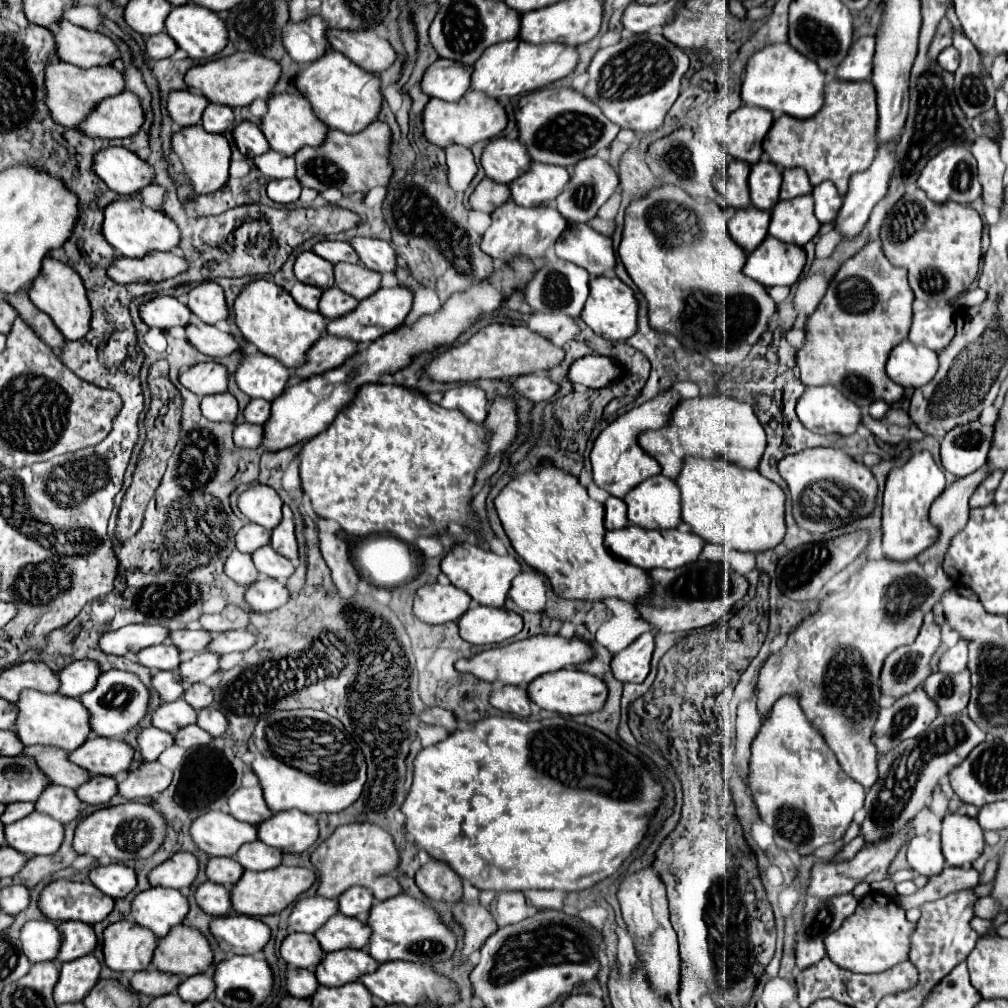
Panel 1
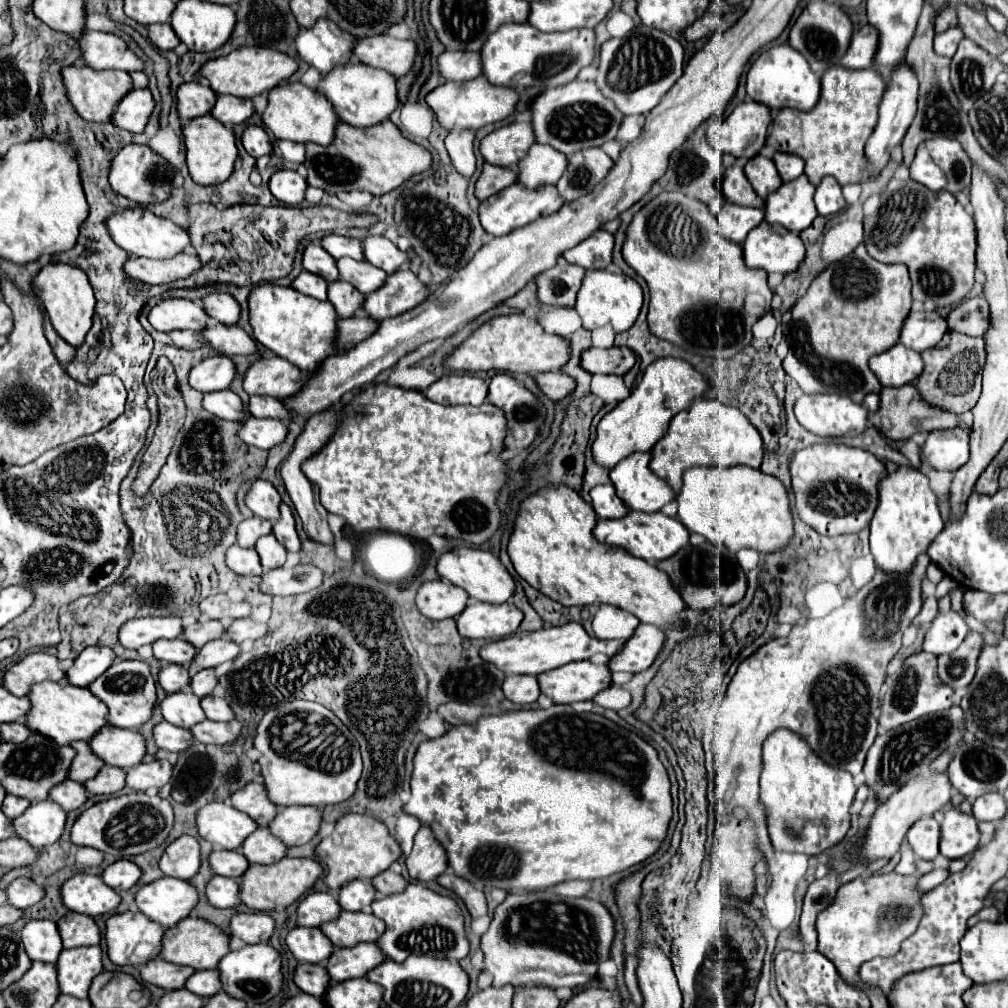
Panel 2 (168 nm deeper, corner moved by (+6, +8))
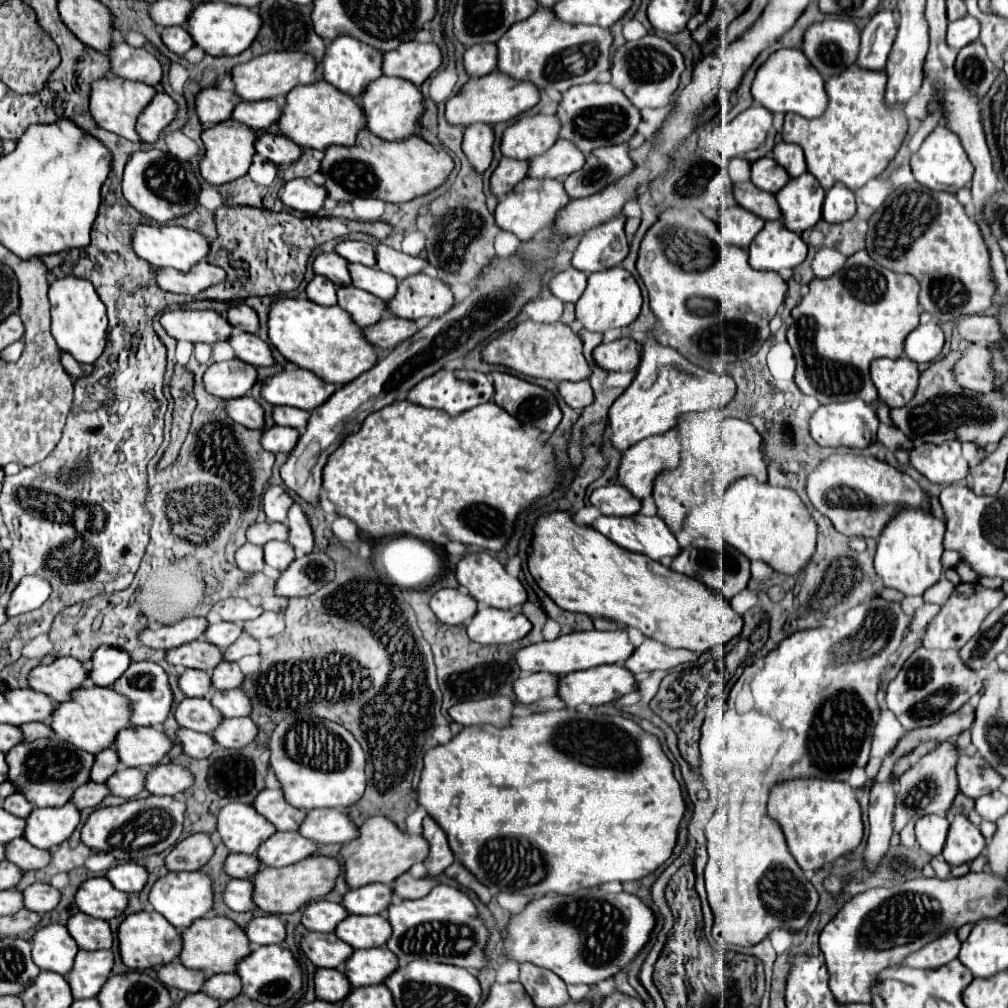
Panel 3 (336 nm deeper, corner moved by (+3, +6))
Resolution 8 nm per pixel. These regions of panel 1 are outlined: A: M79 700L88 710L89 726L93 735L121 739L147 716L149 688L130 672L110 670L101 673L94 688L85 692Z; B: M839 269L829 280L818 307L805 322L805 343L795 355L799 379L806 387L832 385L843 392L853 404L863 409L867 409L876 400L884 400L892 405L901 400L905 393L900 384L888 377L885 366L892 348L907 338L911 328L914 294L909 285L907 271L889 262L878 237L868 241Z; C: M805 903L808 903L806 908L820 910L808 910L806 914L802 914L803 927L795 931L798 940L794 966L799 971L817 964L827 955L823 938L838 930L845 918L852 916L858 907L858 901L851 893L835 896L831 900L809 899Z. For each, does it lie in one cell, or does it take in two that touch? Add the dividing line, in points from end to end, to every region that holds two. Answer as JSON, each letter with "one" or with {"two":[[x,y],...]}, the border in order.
{"A":"one","B":"one","C":"one"}

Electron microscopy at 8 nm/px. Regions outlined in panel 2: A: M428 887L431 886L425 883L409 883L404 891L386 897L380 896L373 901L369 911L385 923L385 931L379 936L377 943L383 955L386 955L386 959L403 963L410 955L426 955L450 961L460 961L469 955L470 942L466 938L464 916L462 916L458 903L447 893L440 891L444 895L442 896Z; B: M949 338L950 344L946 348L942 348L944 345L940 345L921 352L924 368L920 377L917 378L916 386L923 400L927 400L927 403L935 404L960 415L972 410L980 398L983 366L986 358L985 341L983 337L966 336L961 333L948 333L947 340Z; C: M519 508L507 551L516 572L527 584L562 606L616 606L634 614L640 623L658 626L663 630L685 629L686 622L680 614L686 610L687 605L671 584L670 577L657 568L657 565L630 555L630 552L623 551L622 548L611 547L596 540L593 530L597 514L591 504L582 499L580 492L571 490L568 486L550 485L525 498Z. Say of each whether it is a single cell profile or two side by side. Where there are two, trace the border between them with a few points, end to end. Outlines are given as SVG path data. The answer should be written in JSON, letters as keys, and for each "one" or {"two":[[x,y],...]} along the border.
{"A":"one","B":"one","C":"one"}

